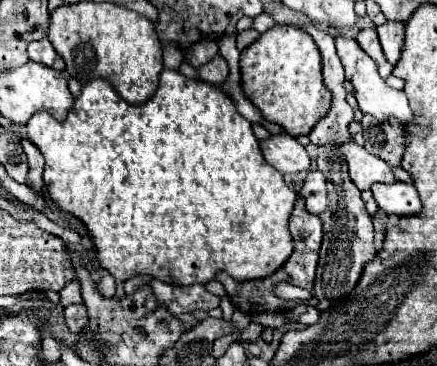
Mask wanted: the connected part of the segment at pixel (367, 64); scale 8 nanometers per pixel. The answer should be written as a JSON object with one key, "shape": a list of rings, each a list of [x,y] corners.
{"shape":[[[344,35],[336,37],[336,49],[338,49],[338,57],[344,65],[346,71],[346,81],[344,87],[348,93],[352,93],[362,109],[362,113],[368,113],[380,121],[388,121],[390,117],[398,119],[402,125],[408,125],[414,119],[414,113],[408,105],[408,99],[404,95],[404,91],[392,89],[390,85],[384,83],[384,79],[378,75],[378,67],[376,63],[362,51],[362,47],[356,43],[356,39],[348,39]]]}

